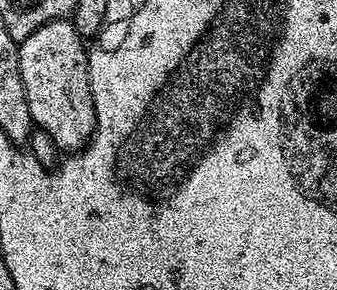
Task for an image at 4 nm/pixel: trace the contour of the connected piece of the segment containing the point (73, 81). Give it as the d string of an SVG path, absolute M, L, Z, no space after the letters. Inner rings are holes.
M58 20L56 22L43 24L43 28L31 32L31 36L27 36L21 43L19 43L17 51L19 52L19 72L23 72L23 88L27 92L27 108L31 108L34 127L43 132L47 132L47 136L51 136L51 140L55 140L58 151L80 152L84 150L85 145L89 143L89 140L92 138L95 128L97 127L95 100L93 99L93 82L89 79L89 52L86 39L82 38L81 33L73 27L72 21Z

